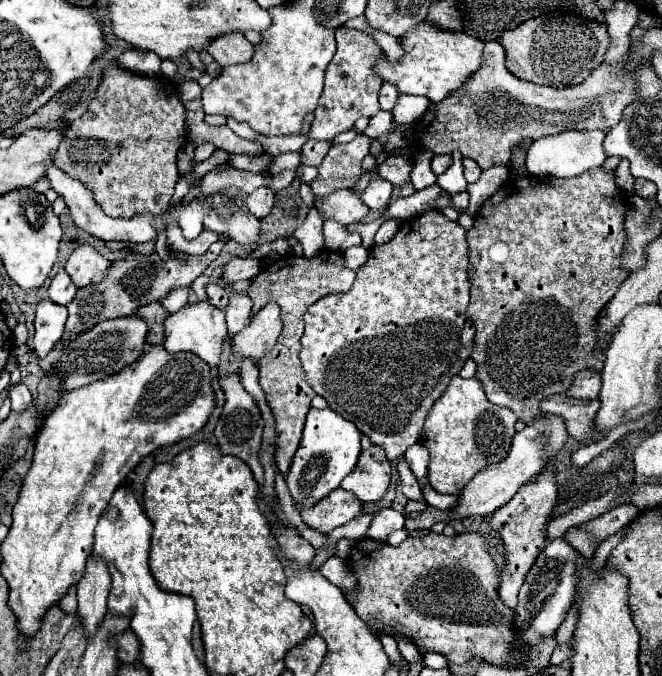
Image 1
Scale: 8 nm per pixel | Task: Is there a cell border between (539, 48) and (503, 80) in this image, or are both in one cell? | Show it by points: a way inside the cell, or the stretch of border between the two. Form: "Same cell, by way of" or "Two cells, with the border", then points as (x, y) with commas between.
Two cells, with the border (499, 41), (505, 50), (506, 68), (516, 78), (542, 86), (566, 87), (581, 84), (590, 76), (592, 70), (599, 68), (605, 61)

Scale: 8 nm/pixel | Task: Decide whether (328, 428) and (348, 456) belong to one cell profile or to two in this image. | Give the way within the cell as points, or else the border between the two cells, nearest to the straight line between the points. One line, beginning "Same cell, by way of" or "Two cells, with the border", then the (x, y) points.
Same cell, by way of (351, 455)

